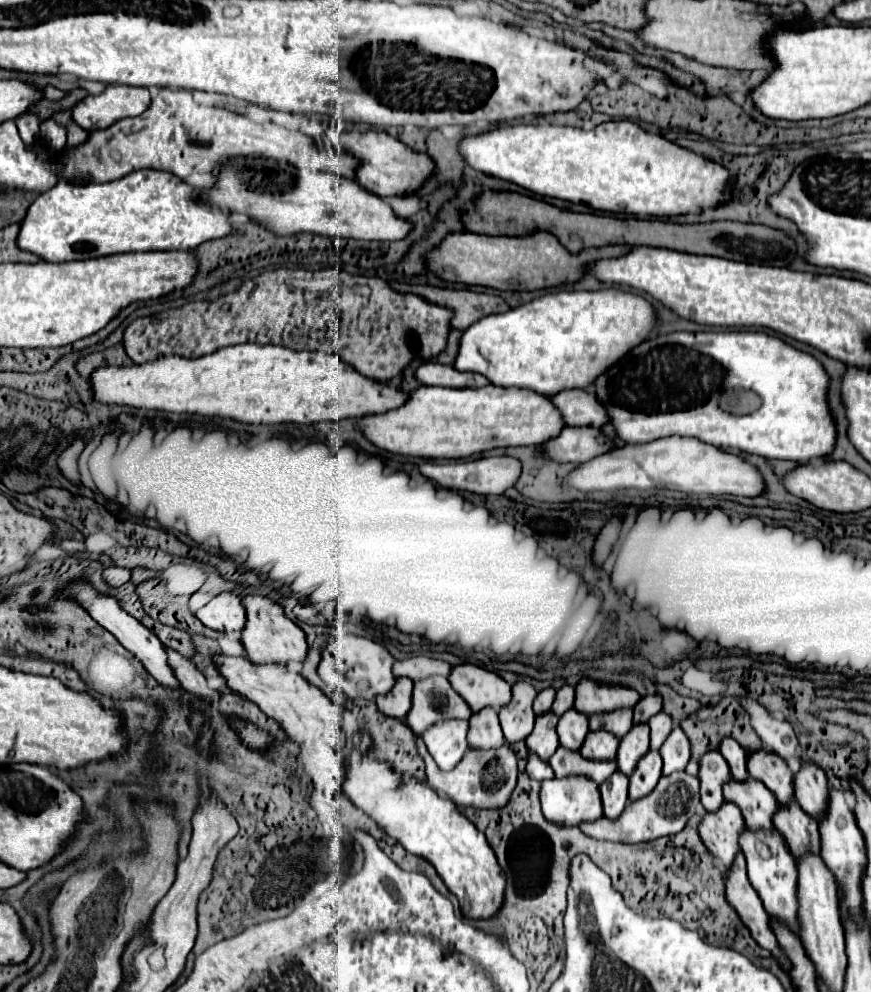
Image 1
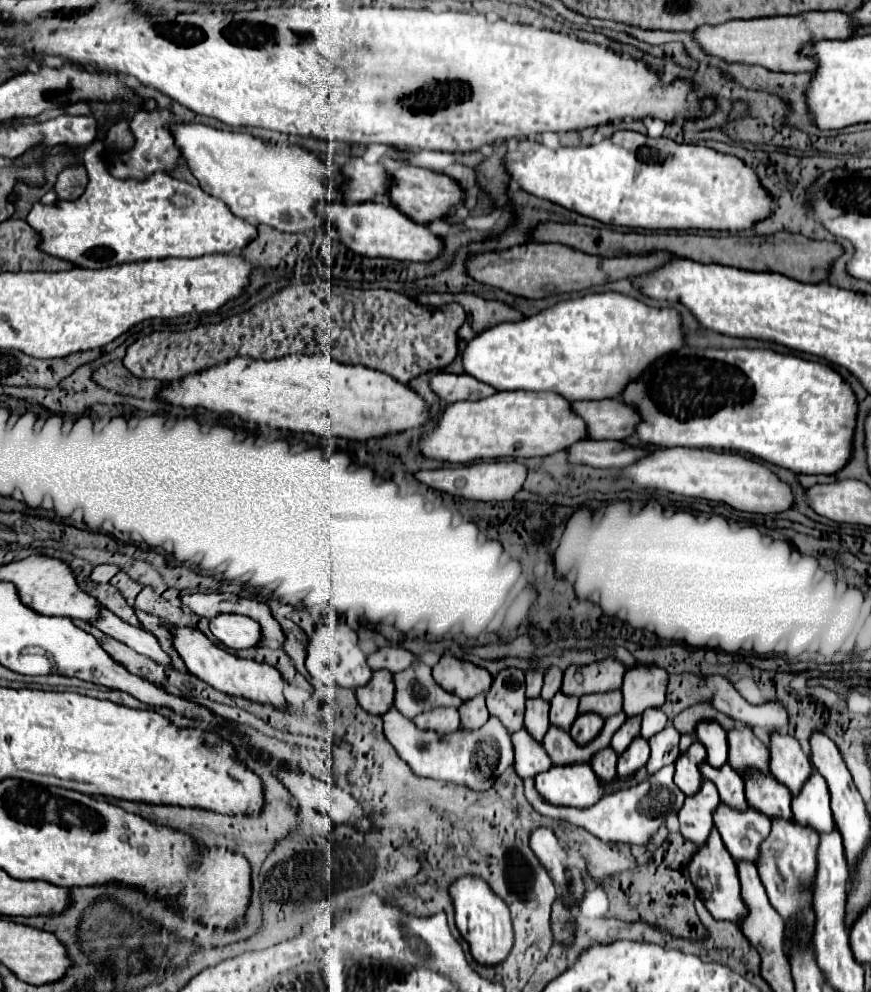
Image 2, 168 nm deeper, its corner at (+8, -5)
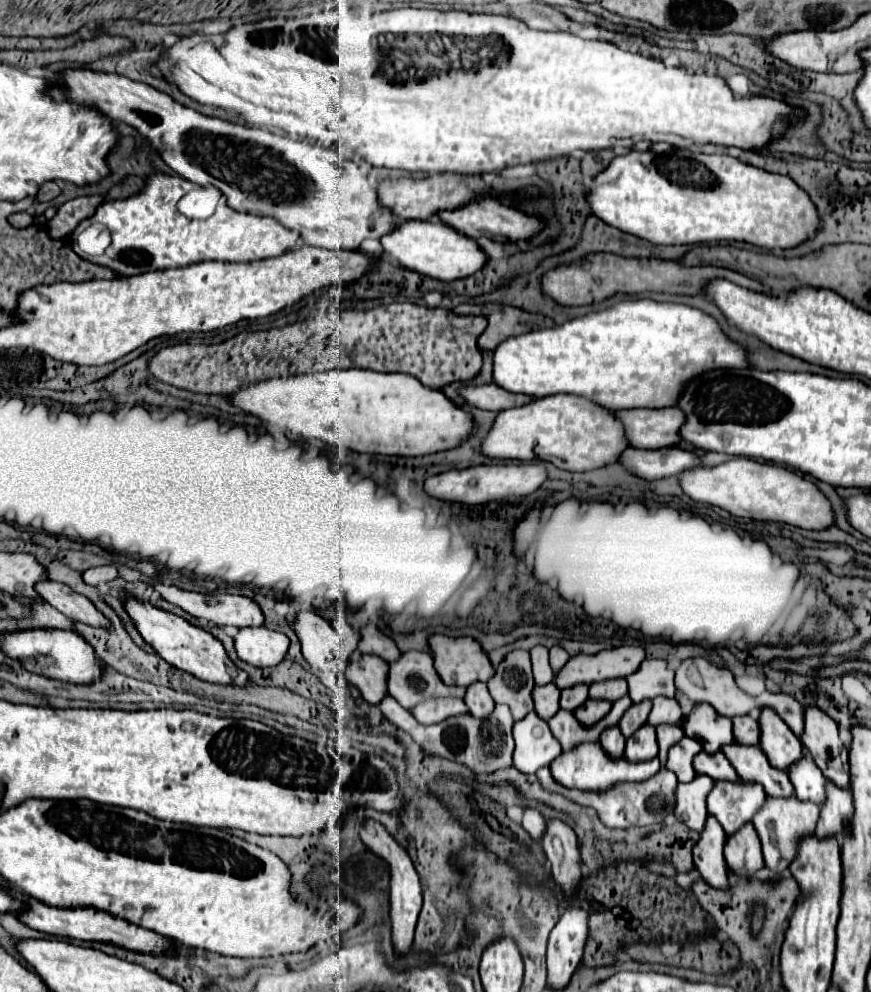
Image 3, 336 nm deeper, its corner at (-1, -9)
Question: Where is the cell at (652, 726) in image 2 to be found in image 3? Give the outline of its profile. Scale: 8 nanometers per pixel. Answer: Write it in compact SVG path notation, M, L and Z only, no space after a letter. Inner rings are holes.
M658 697L652 701L652 711L648 717L652 727L658 727L662 723L678 723L680 719L682 719L682 709L676 699Z

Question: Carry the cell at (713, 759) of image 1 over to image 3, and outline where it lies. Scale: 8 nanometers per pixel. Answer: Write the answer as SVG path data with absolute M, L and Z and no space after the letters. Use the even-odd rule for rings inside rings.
M684 737L668 751L666 767L678 775L680 783L690 783L698 775L694 773L694 765L692 765L694 755L698 755L698 751L702 751L702 747L698 745L696 739L690 737Z

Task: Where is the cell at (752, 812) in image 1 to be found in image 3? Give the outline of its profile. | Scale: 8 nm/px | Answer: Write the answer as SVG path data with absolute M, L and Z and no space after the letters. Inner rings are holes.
M704 751L698 753L694 757L694 769L698 773L712 777L712 779L726 779L726 781L732 781L732 783L740 783L738 773L730 765L730 761L724 757L724 753L716 753L716 755L708 755Z

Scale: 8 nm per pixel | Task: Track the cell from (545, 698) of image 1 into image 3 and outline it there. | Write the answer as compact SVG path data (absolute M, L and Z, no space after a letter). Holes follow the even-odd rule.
M534 647L530 651L532 655L532 671L534 671L534 681L536 685L546 685L550 681L554 681L550 663L548 663L548 649L546 647Z

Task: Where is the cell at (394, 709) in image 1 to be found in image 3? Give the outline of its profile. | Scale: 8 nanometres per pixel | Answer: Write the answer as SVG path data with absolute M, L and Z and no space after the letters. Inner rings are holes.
M354 653L346 669L346 679L356 685L362 697L372 705L378 705L388 695L388 663L374 655Z

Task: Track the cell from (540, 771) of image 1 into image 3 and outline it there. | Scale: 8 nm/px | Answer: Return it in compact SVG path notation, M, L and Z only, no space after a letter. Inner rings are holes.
M534 711L526 719L514 723L514 767L526 775L536 773L562 753L560 743L552 737L548 723L544 723Z

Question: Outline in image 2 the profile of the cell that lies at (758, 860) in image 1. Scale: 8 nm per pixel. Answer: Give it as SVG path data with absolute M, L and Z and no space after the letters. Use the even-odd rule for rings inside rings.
M719 803L713 811L713 823L735 861L745 859L755 863L761 839L771 831L771 819L761 811L753 807L737 811L725 803Z

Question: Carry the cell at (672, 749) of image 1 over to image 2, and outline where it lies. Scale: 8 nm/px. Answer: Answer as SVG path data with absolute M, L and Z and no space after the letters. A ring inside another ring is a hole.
M669 723L663 731L653 735L653 739L649 739L649 745L651 745L651 757L647 761L649 775L653 775L665 765L675 763L679 755L679 737L681 737L679 731L673 729L673 725Z

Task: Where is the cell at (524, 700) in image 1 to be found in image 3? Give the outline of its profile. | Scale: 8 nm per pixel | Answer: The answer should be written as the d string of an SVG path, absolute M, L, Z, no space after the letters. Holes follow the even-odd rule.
M512 651L496 667L496 675L488 683L494 703L504 703L510 707L514 721L524 719L526 713L534 709L532 691L534 679L530 669L528 651Z

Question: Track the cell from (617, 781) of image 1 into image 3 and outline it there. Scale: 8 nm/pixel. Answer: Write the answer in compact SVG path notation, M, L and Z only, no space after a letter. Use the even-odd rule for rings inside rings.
M608 727L604 733L602 733L602 739L600 739L600 745L602 749L612 757L612 759L622 759L624 757L624 735L620 733L618 727Z

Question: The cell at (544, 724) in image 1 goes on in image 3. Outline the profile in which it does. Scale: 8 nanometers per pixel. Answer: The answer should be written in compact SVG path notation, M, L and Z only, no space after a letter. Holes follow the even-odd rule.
M548 683L544 687L534 687L534 705L540 719L548 721L558 713L560 709L558 699L560 699L560 689L554 683Z

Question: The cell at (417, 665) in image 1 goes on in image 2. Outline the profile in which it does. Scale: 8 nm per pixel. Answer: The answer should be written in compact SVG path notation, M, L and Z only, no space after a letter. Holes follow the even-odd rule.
M383 647L383 649L377 649L375 653L367 655L367 665L371 669L387 669L391 673L397 673L397 671L403 671L405 667L413 665L413 659L415 659L415 655L405 649Z

